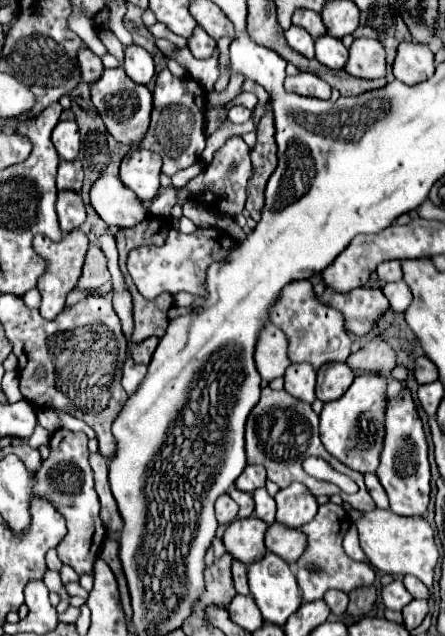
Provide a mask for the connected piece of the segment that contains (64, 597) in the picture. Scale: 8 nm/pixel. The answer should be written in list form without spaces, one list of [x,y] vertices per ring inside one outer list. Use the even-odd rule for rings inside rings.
[[[47,571],[43,583],[47,585],[49,591],[55,591],[55,593],[59,595],[61,601],[59,601],[59,605],[57,605],[57,611],[59,611],[59,613],[65,613],[67,607],[69,607],[69,599],[71,599],[71,597],[69,597],[69,593],[67,593],[67,589],[65,589],[65,585],[63,585],[59,573],[57,573],[57,571]]]

